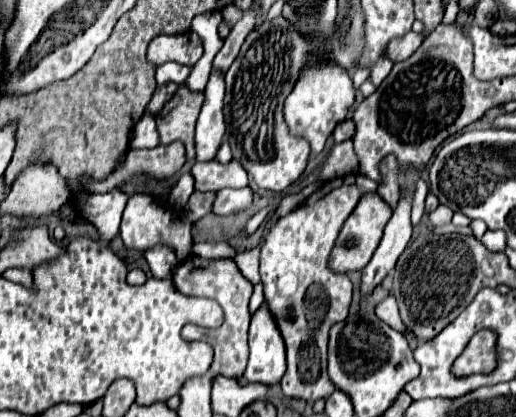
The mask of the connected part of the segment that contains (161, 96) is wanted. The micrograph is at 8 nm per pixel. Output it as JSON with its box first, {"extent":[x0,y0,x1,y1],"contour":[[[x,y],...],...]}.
{"extent":[146,82,176,114],"contour":[[[174,82],[164,84],[164,86],[158,86],[156,92],[154,92],[154,96],[152,96],[152,100],[150,100],[150,104],[146,106],[146,112],[148,114],[158,114],[158,110],[162,110],[162,106],[172,98],[174,90],[176,90],[176,84]]]}

